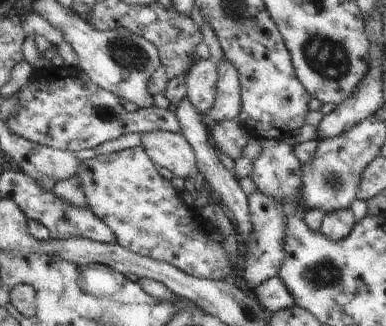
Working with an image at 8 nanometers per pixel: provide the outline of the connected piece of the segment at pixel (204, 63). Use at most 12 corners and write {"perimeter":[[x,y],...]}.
{"perimeter":[[200,58],[188,98],[208,120],[218,102],[218,64]]}

